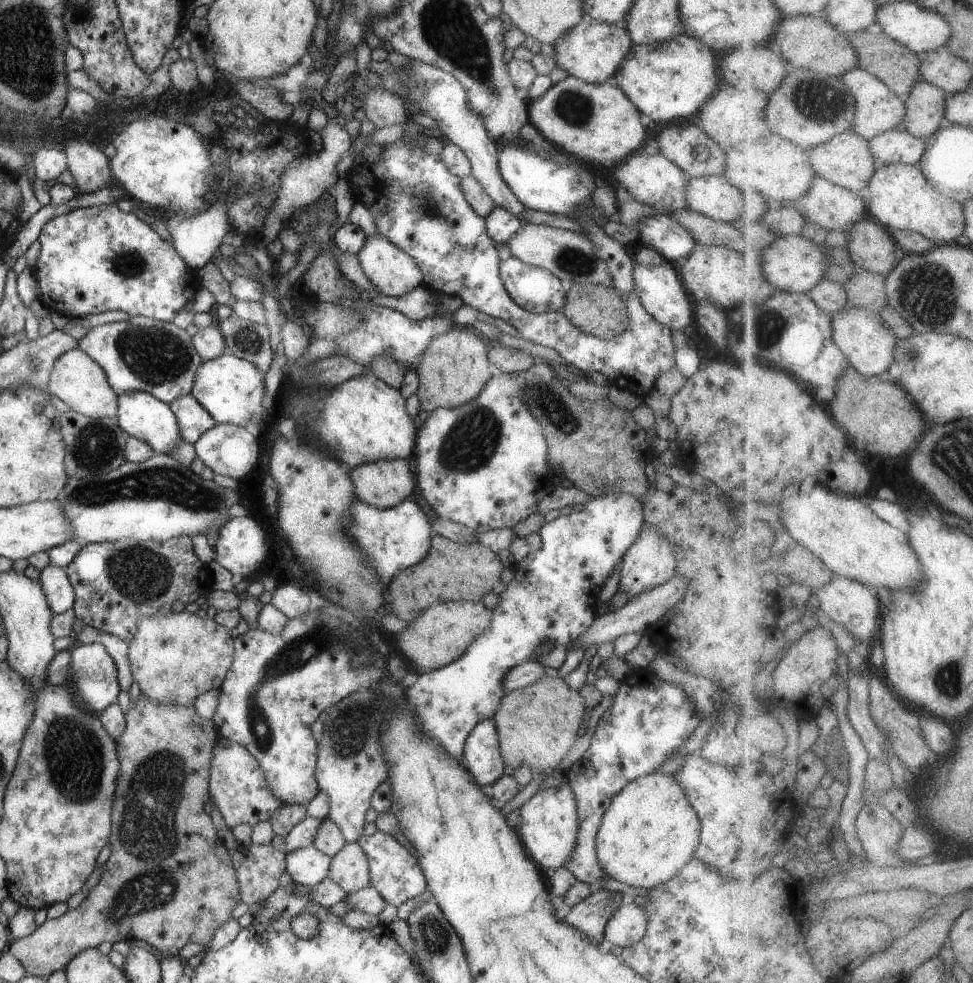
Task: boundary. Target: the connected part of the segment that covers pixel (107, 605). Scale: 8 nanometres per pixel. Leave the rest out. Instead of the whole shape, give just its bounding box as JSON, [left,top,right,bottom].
[65,537,213,642]

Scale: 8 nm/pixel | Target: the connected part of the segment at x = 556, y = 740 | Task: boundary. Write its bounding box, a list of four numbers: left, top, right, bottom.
[493,675,588,773]

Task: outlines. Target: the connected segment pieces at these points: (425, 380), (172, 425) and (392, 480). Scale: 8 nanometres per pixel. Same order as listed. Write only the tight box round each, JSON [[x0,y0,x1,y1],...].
[[416,323,494,413],[117,392,184,457],[348,460,416,510]]

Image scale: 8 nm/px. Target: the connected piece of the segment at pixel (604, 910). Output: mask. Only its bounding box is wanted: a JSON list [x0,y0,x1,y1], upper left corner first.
[560,888,626,945]

